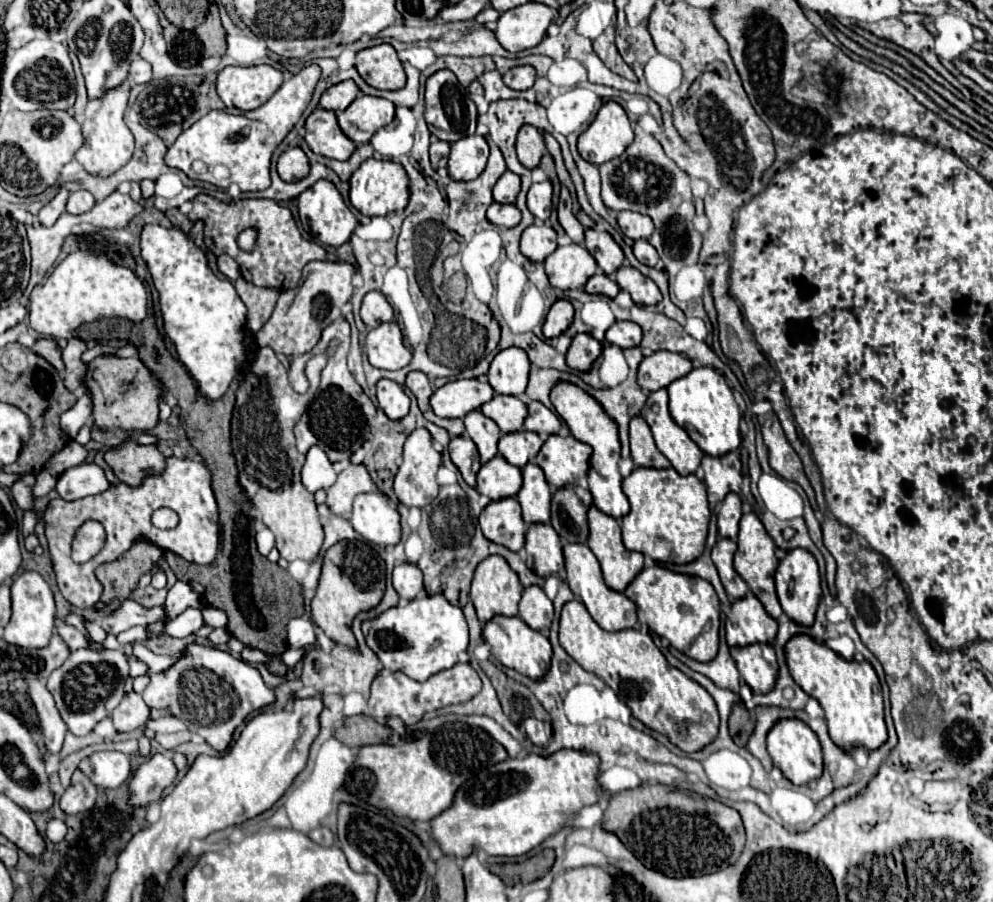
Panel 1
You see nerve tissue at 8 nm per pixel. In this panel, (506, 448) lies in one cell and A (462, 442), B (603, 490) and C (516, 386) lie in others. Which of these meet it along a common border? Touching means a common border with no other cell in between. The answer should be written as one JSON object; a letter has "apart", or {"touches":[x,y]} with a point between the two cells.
{"A":"apart","B":"apart","C":"apart"}

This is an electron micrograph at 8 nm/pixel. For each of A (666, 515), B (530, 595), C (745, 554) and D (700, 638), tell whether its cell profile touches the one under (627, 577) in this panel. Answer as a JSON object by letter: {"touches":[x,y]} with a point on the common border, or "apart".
{"A":{"touches":[624,544]},"B":"apart","C":"apart","D":{"touches":[634,578]}}

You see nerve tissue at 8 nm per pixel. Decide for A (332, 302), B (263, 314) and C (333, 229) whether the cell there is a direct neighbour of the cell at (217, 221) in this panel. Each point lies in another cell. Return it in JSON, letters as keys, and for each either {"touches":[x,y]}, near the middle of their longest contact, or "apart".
{"A":{"touches":[303,269]},"B":{"touches":[259,285]},"C":{"touches":[315,240]}}

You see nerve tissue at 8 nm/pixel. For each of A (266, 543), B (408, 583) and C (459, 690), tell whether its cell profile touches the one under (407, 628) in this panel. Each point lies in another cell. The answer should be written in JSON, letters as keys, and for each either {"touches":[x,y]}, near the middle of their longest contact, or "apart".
{"A":"apart","B":{"touches":[411,599]},"C":{"touches":[416,679]}}

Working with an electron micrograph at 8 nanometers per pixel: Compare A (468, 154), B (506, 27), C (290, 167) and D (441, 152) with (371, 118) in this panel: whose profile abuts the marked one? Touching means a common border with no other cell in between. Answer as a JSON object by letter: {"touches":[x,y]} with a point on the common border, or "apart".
{"A":"apart","B":"apart","C":"apart","D":"apart"}

